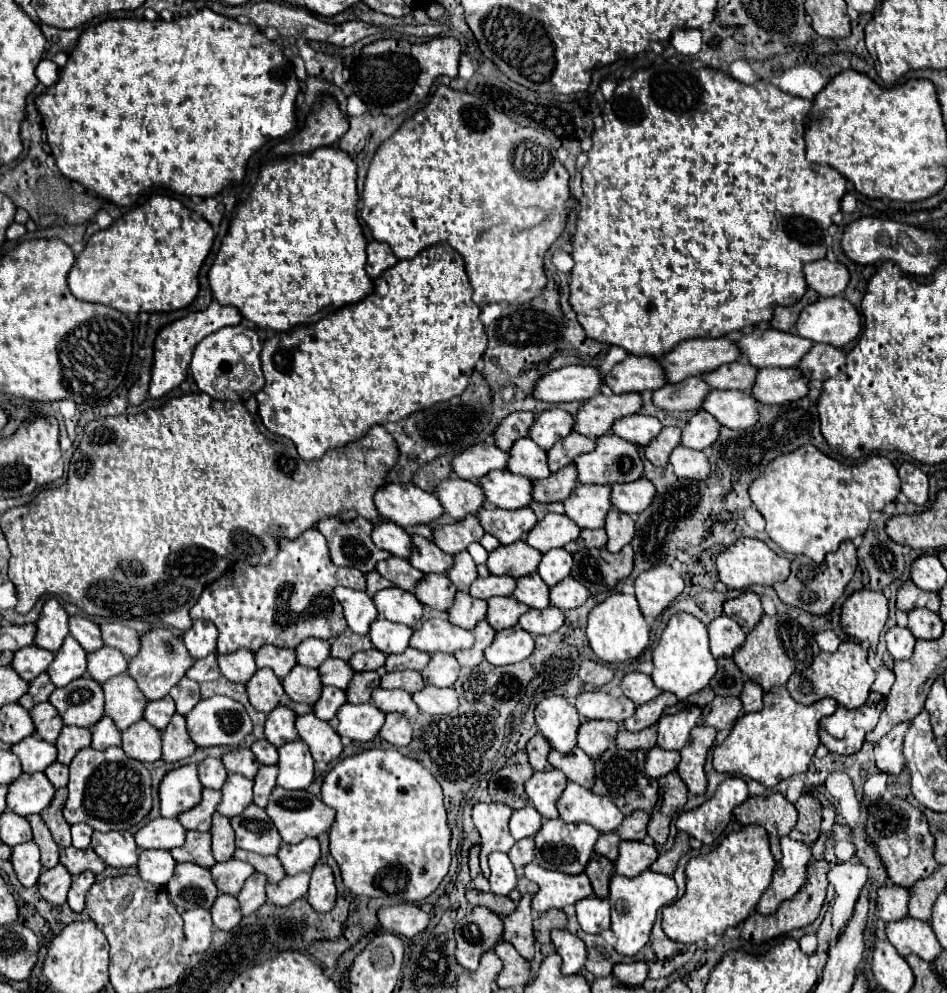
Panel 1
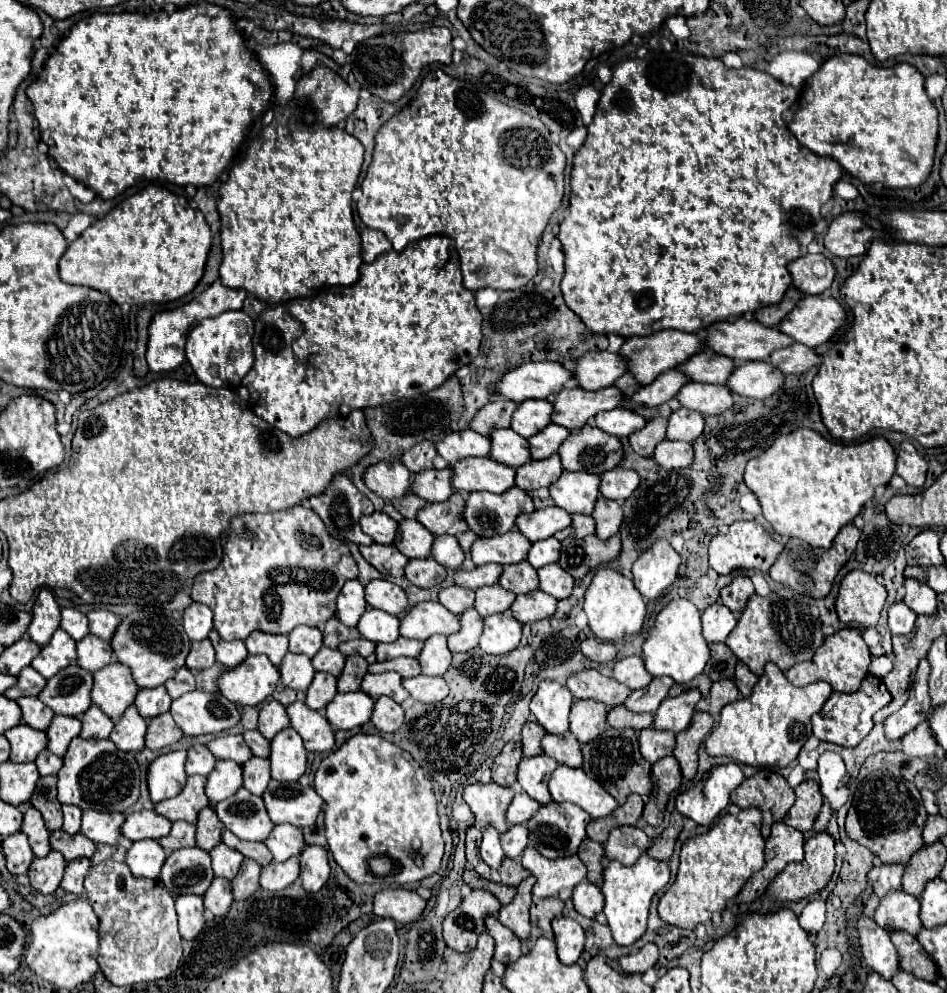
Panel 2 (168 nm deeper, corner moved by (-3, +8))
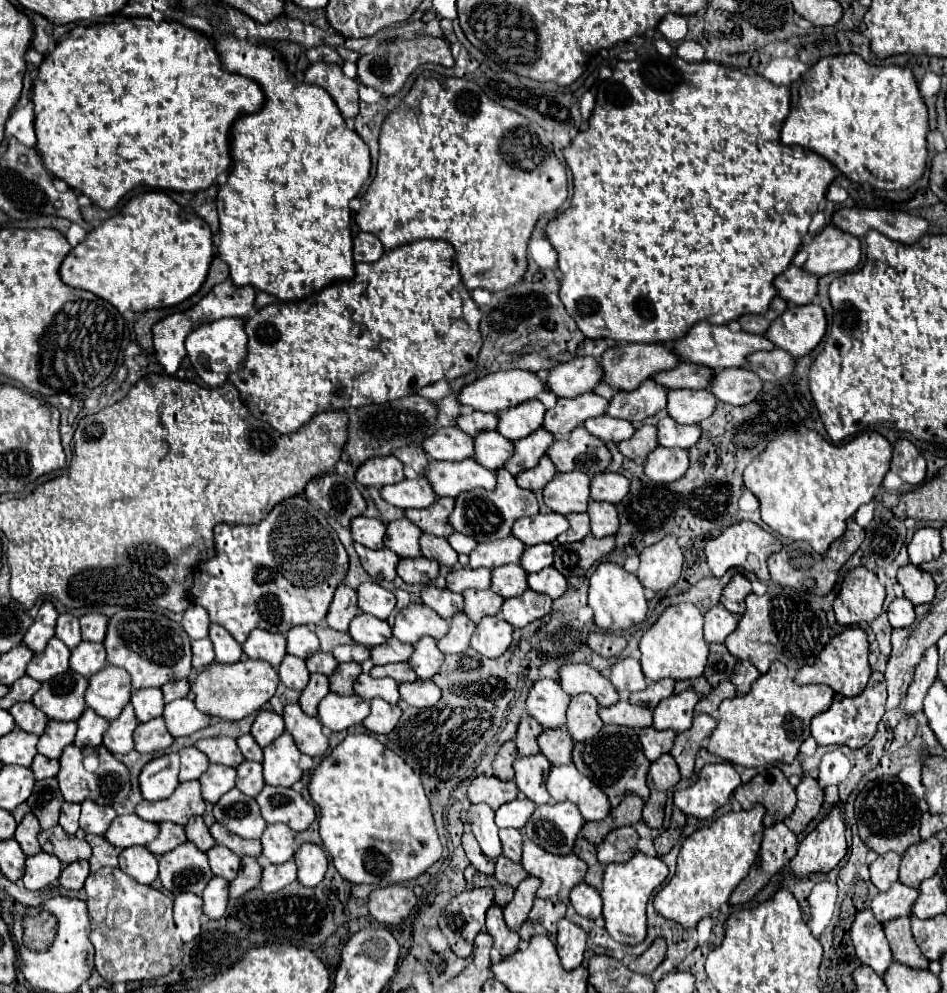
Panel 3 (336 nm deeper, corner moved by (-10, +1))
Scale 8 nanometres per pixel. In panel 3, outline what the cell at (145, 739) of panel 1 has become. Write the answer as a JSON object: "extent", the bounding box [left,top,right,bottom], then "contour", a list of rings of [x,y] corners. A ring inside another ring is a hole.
{"extent":[102,703,138,753],"contour":[[[130,703],[122,709],[122,715],[118,719],[114,719],[104,737],[102,737],[102,745],[106,749],[110,749],[112,753],[128,753],[134,749],[134,741],[132,741],[132,735],[134,735],[134,727],[138,725],[138,719],[134,715],[134,709],[130,707]]]}

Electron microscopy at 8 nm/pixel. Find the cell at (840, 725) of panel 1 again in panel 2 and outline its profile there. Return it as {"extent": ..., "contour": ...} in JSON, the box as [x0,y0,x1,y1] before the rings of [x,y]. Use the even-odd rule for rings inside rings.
{"extent":[811,676,891,748],"contour":[[[867,676],[859,688],[859,692],[855,694],[841,694],[841,692],[833,692],[831,698],[827,700],[827,704],[821,708],[821,712],[817,712],[811,722],[813,722],[813,734],[823,740],[823,742],[833,742],[845,748],[853,748],[857,746],[873,728],[873,714],[877,710],[881,710],[883,706],[887,706],[891,702],[891,694],[887,692],[883,680],[875,678],[875,676]]]}

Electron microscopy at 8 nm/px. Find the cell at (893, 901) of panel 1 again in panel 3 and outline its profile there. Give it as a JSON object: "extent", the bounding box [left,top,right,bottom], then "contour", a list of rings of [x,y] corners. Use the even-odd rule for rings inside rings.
{"extent":[870,851,900,891],"contour":[[[890,851],[884,855],[878,855],[878,859],[870,865],[870,879],[878,887],[878,891],[888,891],[890,883],[898,879],[898,867],[900,867],[900,855]]]}

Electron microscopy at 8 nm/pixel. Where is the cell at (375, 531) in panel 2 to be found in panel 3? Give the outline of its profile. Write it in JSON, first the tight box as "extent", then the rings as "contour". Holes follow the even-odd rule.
{"extent":[350,515,386,549],"contour":[[[360,515],[350,523],[350,533],[356,543],[366,545],[368,549],[380,549],[384,547],[386,525],[380,519],[368,519]]]}

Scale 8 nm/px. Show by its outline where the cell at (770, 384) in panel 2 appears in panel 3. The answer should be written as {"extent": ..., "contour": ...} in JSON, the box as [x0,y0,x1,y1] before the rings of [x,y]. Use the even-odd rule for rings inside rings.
{"extent":[708,367,762,405],"contour":[[[738,367],[716,371],[708,385],[708,391],[722,403],[746,405],[756,399],[760,387],[762,383],[756,375],[750,375],[750,371]]]}

